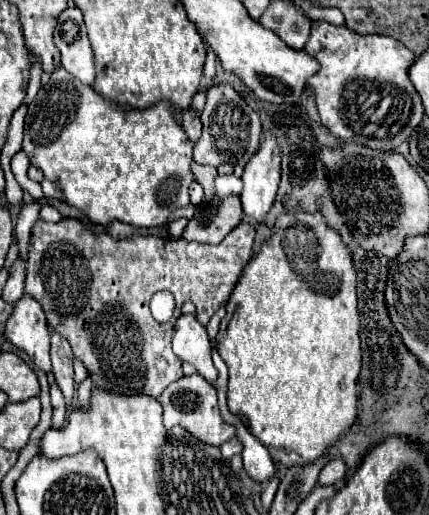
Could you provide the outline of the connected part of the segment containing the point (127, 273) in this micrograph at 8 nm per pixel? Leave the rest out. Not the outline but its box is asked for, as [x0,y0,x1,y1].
[24,218,254,398]

